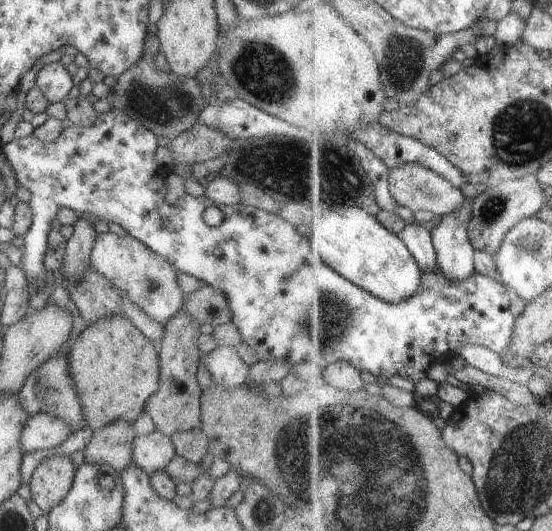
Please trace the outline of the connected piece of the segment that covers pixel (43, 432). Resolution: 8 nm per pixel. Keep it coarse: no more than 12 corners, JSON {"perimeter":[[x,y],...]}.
{"perimeter":[[43,411],[28,415],[22,454],[63,443],[71,429]]}

